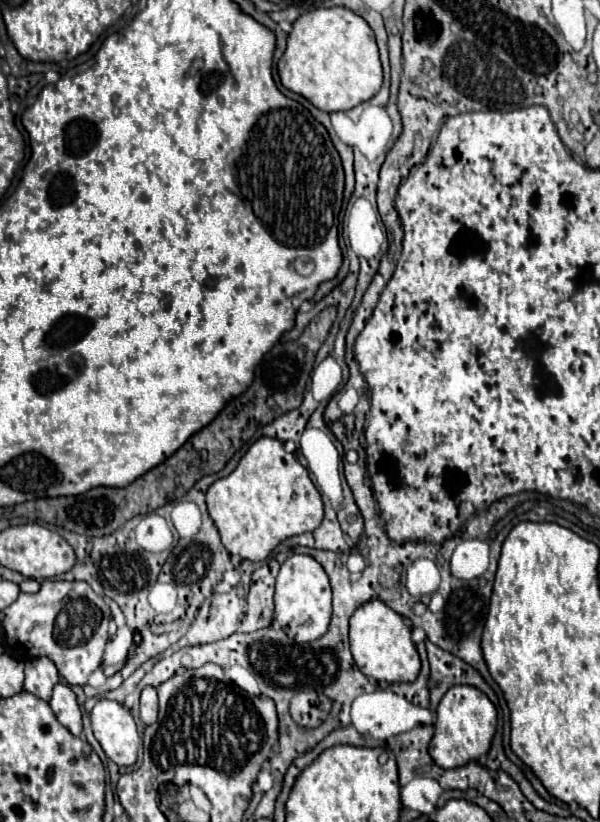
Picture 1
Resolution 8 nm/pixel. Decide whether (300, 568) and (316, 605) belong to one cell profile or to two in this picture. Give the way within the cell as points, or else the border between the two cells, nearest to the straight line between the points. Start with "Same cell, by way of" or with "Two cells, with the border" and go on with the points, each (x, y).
Same cell, by way of (297, 589)

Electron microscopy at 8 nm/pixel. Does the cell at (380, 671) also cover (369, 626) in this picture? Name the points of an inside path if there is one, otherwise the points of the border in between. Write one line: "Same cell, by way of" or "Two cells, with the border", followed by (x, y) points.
Same cell, by way of (379, 672)

